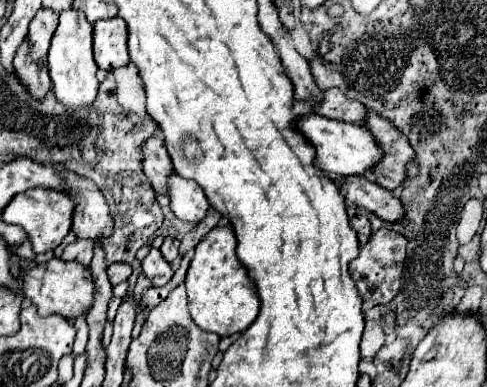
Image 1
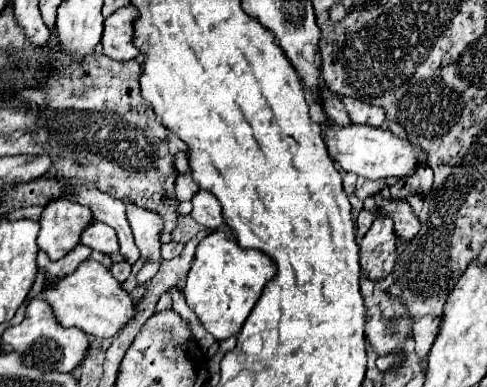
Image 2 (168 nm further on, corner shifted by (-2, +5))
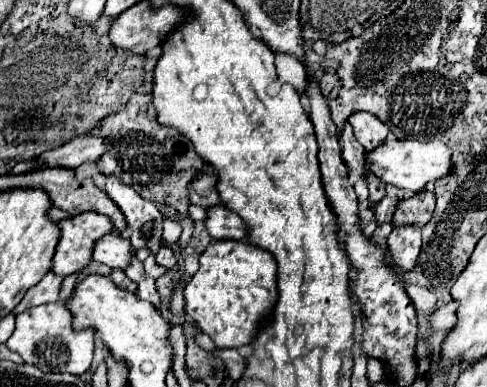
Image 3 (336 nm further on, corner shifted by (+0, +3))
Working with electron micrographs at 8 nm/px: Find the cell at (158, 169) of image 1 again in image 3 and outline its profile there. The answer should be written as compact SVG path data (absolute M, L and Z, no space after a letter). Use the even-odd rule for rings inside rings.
M204 166L204 172L202 176L194 178L188 186L188 196L190 196L190 202L192 204L198 204L198 206L214 206L214 204L222 204L218 200L218 194L214 190L214 182L216 182L216 176L214 176L214 170Z

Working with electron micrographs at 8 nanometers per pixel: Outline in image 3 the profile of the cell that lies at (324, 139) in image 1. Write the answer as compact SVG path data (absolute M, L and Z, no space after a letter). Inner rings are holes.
M386 140L374 150L364 154L366 170L378 176L384 184L392 184L404 190L420 192L426 188L428 182L436 182L438 178L446 176L452 170L450 148L444 142L418 142L418 140Z

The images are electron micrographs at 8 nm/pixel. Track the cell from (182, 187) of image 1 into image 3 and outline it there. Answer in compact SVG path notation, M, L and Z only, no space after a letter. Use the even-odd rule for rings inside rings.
M224 206L206 208L204 224L214 240L246 240L246 226L242 218Z

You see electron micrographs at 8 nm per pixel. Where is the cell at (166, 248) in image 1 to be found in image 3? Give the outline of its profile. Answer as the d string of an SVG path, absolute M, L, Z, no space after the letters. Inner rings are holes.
M162 246L162 248L160 248L160 252L156 254L156 262L170 270L172 266L176 266L176 264L178 264L178 258L176 258L176 254L174 254L168 246Z

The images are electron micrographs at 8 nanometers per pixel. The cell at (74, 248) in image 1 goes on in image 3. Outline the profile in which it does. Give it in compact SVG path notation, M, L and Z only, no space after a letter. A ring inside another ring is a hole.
M52 270L36 284L32 286L32 290L28 290L22 298L22 302L16 306L14 314L20 314L32 306L40 306L40 304L48 304L48 302L56 302L60 296L60 288L62 288L64 276L54 274Z

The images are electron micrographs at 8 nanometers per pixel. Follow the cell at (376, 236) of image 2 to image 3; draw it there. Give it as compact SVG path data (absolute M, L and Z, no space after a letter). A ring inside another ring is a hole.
M386 196L386 198L382 198L382 200L378 202L378 206L374 208L374 216L376 216L378 226L392 222L392 214L394 214L396 202L398 202L396 196Z

